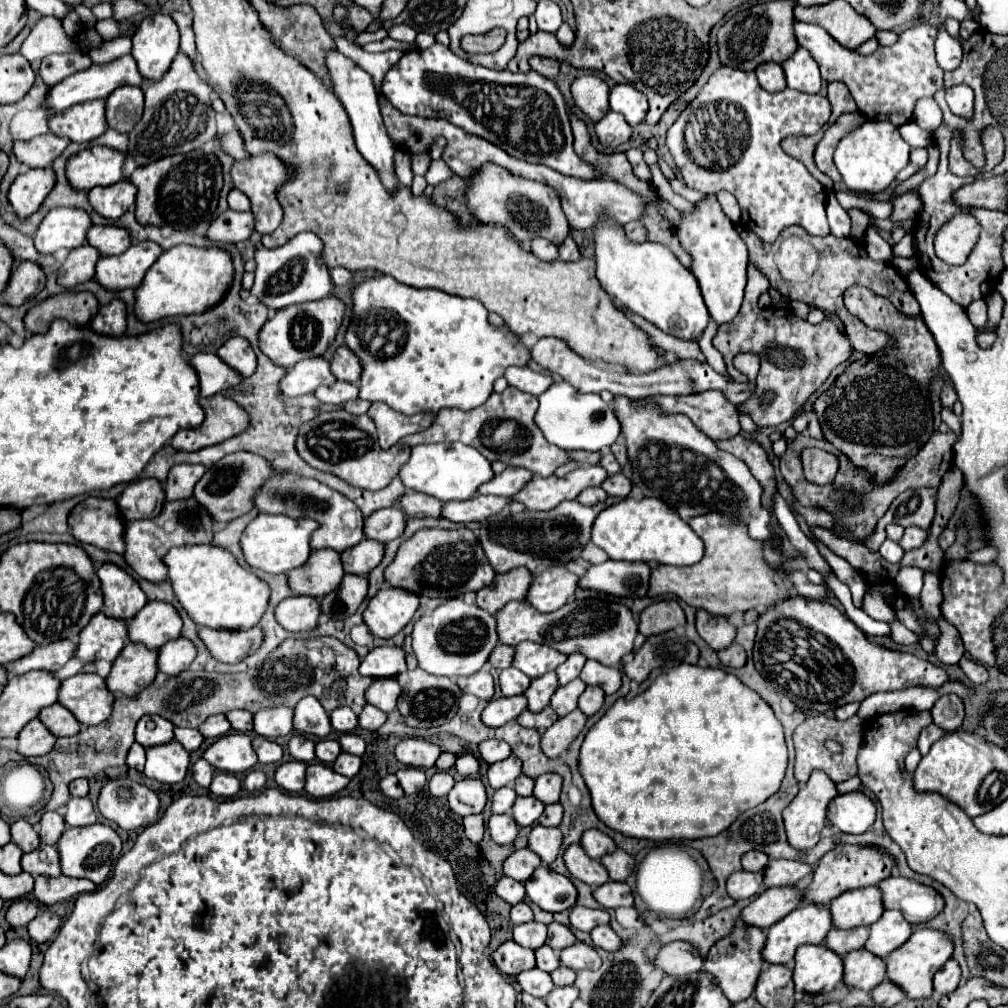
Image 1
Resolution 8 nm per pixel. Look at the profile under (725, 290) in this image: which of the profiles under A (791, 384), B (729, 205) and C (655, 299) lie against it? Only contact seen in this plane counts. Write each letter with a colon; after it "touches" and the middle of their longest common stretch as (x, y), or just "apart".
A: touches (742, 297)
B: touches (723, 211)
C: touches (701, 294)

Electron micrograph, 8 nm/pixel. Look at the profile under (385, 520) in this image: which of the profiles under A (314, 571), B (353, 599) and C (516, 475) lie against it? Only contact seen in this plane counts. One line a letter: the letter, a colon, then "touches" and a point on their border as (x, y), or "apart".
A: apart
B: apart
C: apart

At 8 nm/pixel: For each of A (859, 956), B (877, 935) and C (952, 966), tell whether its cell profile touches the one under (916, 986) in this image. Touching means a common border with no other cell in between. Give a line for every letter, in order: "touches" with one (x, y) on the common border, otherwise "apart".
A: touches (885, 968)
B: touches (900, 945)
C: touches (935, 973)

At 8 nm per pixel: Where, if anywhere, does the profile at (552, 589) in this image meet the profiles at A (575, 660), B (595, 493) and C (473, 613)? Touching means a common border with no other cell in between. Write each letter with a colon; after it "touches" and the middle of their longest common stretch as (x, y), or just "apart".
A: apart
B: apart
C: apart

